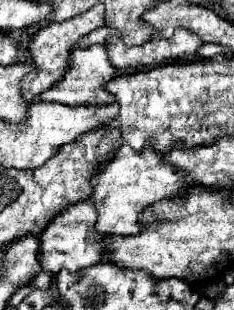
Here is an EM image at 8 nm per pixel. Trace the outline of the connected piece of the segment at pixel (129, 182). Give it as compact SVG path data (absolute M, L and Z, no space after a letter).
M122 146L114 152L114 158L102 164L96 174L92 176L92 196L90 200L96 206L98 218L96 218L96 232L104 236L128 236L136 234L140 226L136 226L136 218L140 210L146 206L152 206L164 198L176 198L184 196L186 186L184 178L172 170L172 166L160 162L162 154L152 152L152 148L146 148L144 152L134 152L130 146Z

